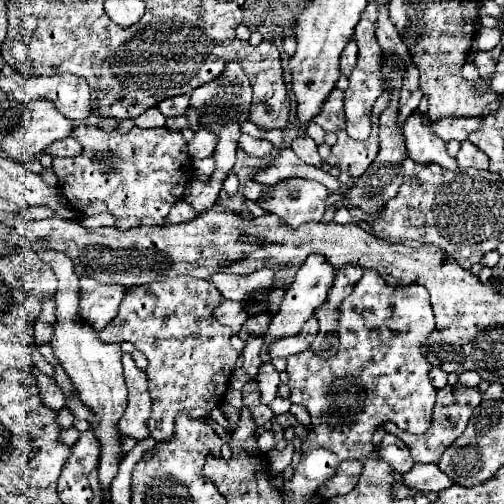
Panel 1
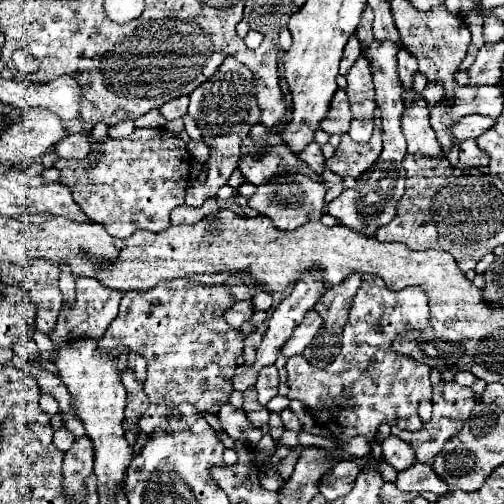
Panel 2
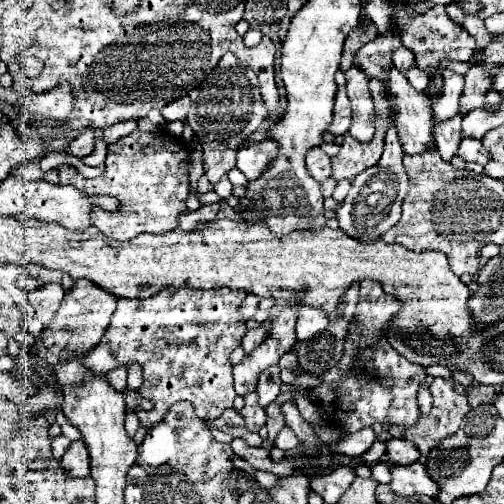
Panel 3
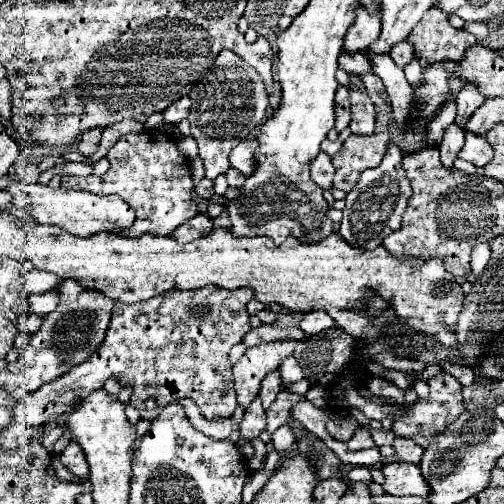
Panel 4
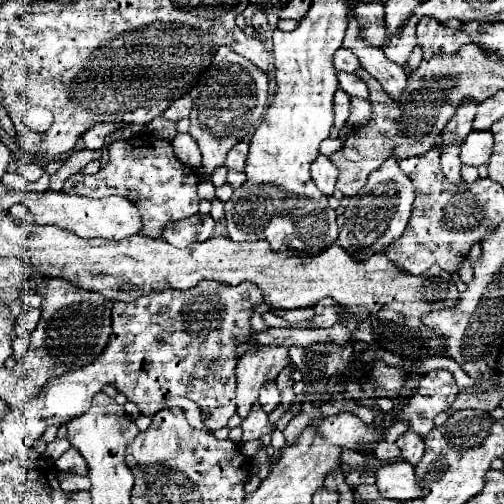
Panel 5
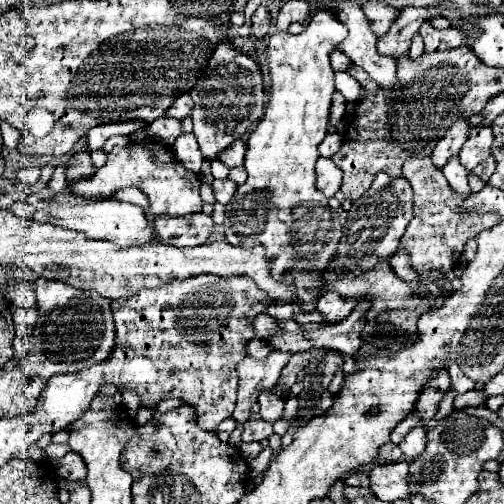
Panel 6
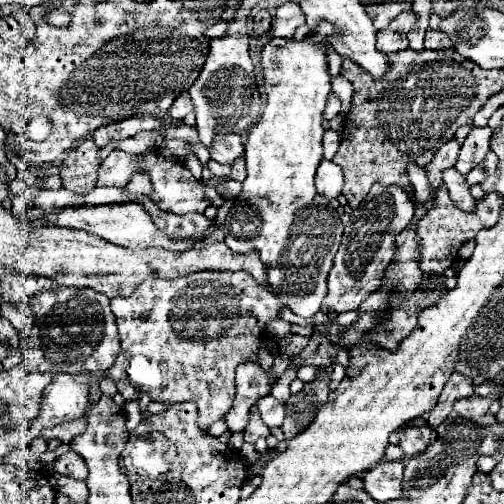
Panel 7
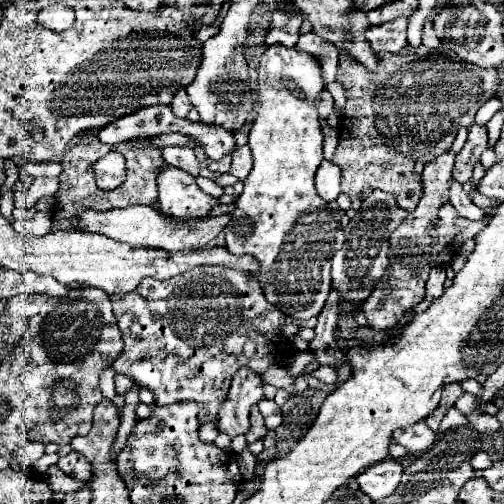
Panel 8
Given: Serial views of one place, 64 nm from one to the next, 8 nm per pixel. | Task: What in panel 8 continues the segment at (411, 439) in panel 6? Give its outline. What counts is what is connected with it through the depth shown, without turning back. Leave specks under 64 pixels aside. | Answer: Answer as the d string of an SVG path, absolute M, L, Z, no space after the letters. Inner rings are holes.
M422 420L420 424L414 424L412 428L404 428L400 432L394 432L394 438L398 444L406 446L410 450L410 454L422 454L434 444L436 434Z

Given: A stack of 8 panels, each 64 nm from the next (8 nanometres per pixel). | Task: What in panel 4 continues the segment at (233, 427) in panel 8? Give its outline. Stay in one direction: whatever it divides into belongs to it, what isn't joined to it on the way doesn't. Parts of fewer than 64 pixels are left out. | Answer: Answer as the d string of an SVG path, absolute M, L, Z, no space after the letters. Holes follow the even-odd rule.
M270 342L248 348L246 354L234 364L234 388L238 404L246 410L248 404L258 396L262 378L278 370L282 360L294 352L296 342Z

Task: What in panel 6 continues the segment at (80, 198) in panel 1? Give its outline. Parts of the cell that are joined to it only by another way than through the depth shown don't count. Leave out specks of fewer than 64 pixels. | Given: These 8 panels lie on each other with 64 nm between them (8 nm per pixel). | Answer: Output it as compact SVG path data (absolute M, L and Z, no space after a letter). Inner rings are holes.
M146 142L144 144L132 144L126 148L112 148L108 154L106 164L96 172L92 180L82 180L70 186L70 190L78 196L96 198L96 196L108 196L124 186L136 186L144 190L144 194L150 200L150 208L146 208L148 222L152 224L158 216L186 216L194 212L202 212L202 198L200 198L200 178L192 172L188 172L182 164L178 164L172 156L172 152L160 144L160 142Z

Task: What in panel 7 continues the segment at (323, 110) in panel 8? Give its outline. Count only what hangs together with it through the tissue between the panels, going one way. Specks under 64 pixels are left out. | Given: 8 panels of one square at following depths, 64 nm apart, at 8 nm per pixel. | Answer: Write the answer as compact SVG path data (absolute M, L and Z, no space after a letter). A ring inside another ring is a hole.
M332 94L332 96L328 96L328 104L326 104L326 108L324 108L324 118L330 120L330 118L334 118L336 114L340 114L340 100L338 100L336 94Z

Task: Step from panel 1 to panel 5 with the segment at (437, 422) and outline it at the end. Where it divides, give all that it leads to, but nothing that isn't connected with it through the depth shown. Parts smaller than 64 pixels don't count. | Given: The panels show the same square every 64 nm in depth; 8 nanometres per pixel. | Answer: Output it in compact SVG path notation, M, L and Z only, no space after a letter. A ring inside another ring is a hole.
M430 370L420 380L420 386L414 390L408 406L403 408L402 414L397 415L397 421L410 422L412 430L426 436L434 426L432 420L440 412L452 412L456 394L458 386L448 370Z

